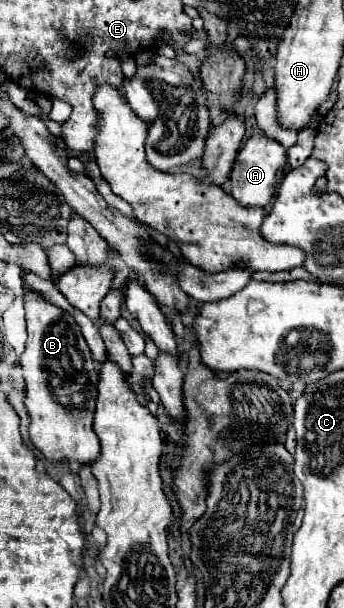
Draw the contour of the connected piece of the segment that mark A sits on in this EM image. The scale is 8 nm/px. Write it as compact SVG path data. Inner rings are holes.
M263 132L253 134L237 154L231 172L231 196L243 206L259 206L265 208L275 192L275 186L281 182L281 168L285 170L287 150L275 140L265 136Z

